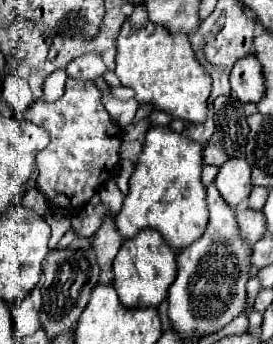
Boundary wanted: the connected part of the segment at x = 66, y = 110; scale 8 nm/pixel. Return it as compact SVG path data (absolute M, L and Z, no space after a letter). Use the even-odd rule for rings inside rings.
M68 78L60 100L50 104L36 100L28 112L22 114L22 120L36 124L50 134L50 144L36 156L40 172L36 184L52 204L70 210L82 208L116 172L122 130L104 110L94 82L78 82Z

